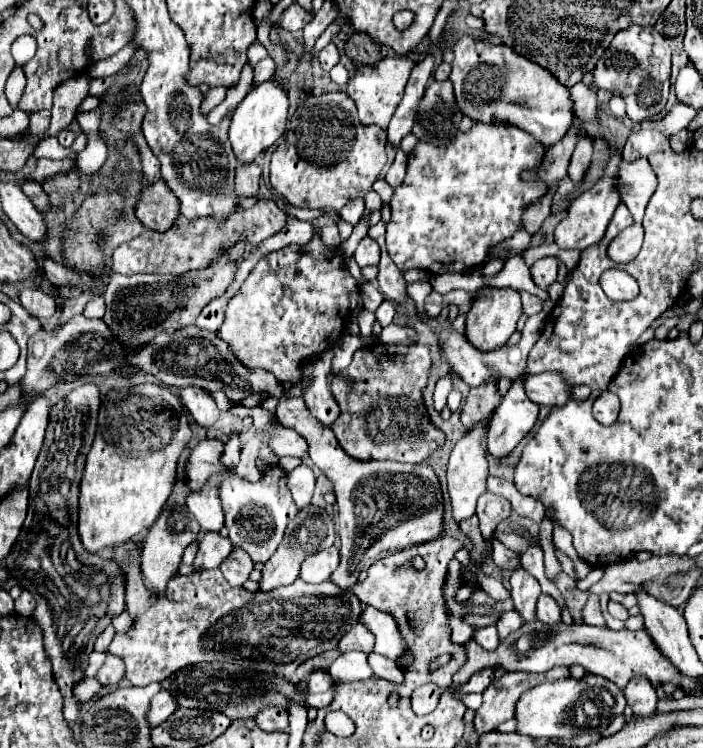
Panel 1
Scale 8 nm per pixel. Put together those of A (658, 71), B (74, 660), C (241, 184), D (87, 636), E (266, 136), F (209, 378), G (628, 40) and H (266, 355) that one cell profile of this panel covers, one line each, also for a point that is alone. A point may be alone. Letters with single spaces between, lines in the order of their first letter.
A G
B D
C
E
F
H

